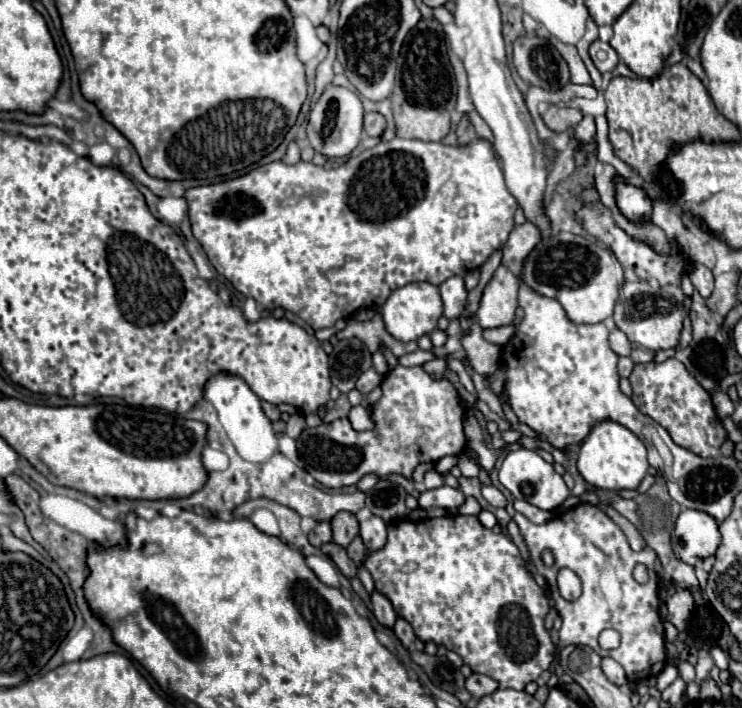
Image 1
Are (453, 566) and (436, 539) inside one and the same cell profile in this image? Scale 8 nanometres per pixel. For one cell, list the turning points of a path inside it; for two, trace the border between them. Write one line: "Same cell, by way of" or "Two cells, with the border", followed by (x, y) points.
Same cell, by way of (451, 568), (448, 561)

